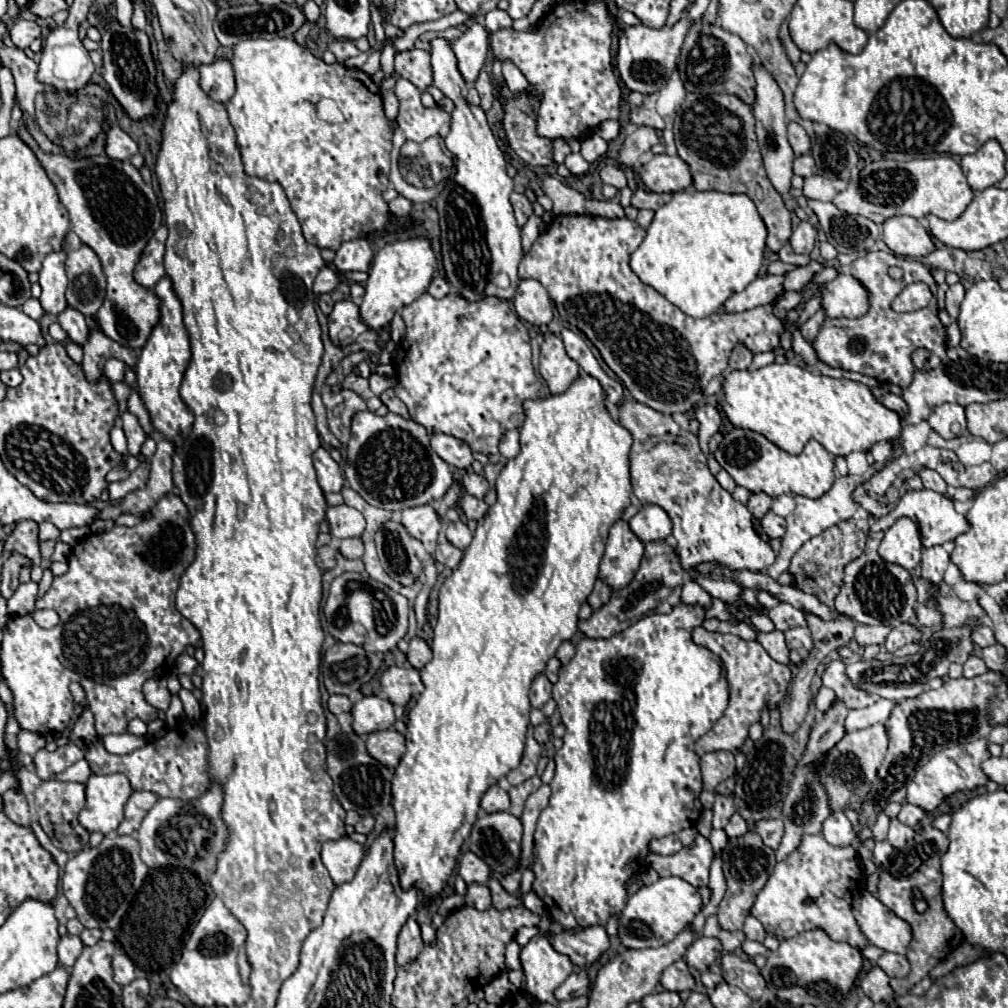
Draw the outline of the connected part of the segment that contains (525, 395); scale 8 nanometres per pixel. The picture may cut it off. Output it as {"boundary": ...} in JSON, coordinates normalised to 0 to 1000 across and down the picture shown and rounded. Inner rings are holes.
{"boundary":[[[420,291],[416,299],[398,307],[398,314],[404,322],[404,332],[392,354],[392,388],[404,402],[408,416],[420,422],[426,432],[441,430],[461,438],[467,447],[493,449],[497,432],[519,422],[519,398],[539,394],[539,390],[535,390],[537,380],[527,362],[527,342],[521,320],[515,318],[499,297],[481,295],[477,299],[463,299],[455,291],[445,291],[439,297]]]}

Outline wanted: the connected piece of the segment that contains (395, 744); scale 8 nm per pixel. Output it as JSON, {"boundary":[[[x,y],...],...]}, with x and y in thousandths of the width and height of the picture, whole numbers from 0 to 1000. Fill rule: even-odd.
{"boundary":[[[392,723],[366,727],[362,739],[364,739],[366,749],[386,763],[392,763],[402,747],[402,731],[394,727]]]}

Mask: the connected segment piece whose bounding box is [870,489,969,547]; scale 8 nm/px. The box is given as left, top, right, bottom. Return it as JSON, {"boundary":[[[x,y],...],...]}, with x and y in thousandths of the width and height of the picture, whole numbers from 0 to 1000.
{"boundary":[[[914,485],[914,487],[900,487],[894,497],[890,499],[890,503],[886,507],[882,507],[880,513],[874,513],[864,521],[863,526],[866,528],[879,527],[892,515],[892,513],[902,513],[904,517],[908,517],[908,521],[912,523],[914,529],[914,539],[916,543],[928,543],[928,541],[936,541],[939,537],[945,537],[949,531],[957,529],[961,525],[959,515],[955,511],[951,511],[945,505],[945,497],[941,493],[936,493],[934,489],[922,487],[922,485]]]}

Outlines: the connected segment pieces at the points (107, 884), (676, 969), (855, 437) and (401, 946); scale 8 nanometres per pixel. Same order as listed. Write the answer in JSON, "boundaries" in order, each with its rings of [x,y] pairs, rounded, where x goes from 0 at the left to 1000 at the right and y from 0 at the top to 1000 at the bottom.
{"boundaries":[[[[110,824],[98,840],[84,840],[66,854],[61,880],[84,922],[116,922],[128,900],[126,890],[132,882],[140,882],[146,864],[148,860],[138,850],[138,836]]],[[[672,953],[670,957],[662,959],[658,963],[658,969],[656,969],[656,977],[660,983],[670,983],[670,985],[680,985],[680,983],[686,983],[689,979],[689,973],[688,973],[688,967],[686,963],[682,961],[680,953]]],[[[765,360],[761,364],[749,368],[725,368],[717,376],[717,398],[715,406],[723,420],[733,426],[743,426],[755,430],[765,439],[775,443],[781,449],[791,451],[803,436],[813,438],[822,449],[838,453],[844,447],[862,447],[870,438],[884,438],[894,432],[894,414],[870,400],[864,386],[856,380],[848,380],[842,376],[826,376],[803,366],[797,366],[787,360]]],[[[410,910],[404,912],[404,916],[396,924],[394,932],[394,957],[402,957],[404,953],[410,953],[416,947],[416,941],[420,941],[418,924]]]]}

